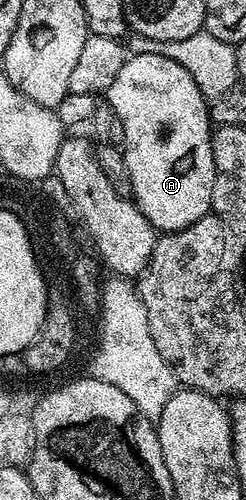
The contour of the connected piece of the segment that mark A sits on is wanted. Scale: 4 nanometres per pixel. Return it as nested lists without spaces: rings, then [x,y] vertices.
[[[136,54],[125,57],[122,68],[118,76],[114,76],[114,84],[106,91],[106,102],[110,107],[111,113],[120,121],[120,126],[124,129],[124,146],[122,153],[125,168],[128,172],[129,182],[132,185],[131,197],[134,199],[137,208],[146,216],[146,220],[157,232],[171,232],[181,230],[190,224],[194,224],[212,209],[212,193],[214,192],[214,180],[216,179],[216,169],[214,168],[214,152],[212,151],[212,136],[214,126],[208,123],[208,106],[209,103],[204,97],[204,93],[194,84],[190,72],[181,62],[176,61],[175,57],[164,54]]]

